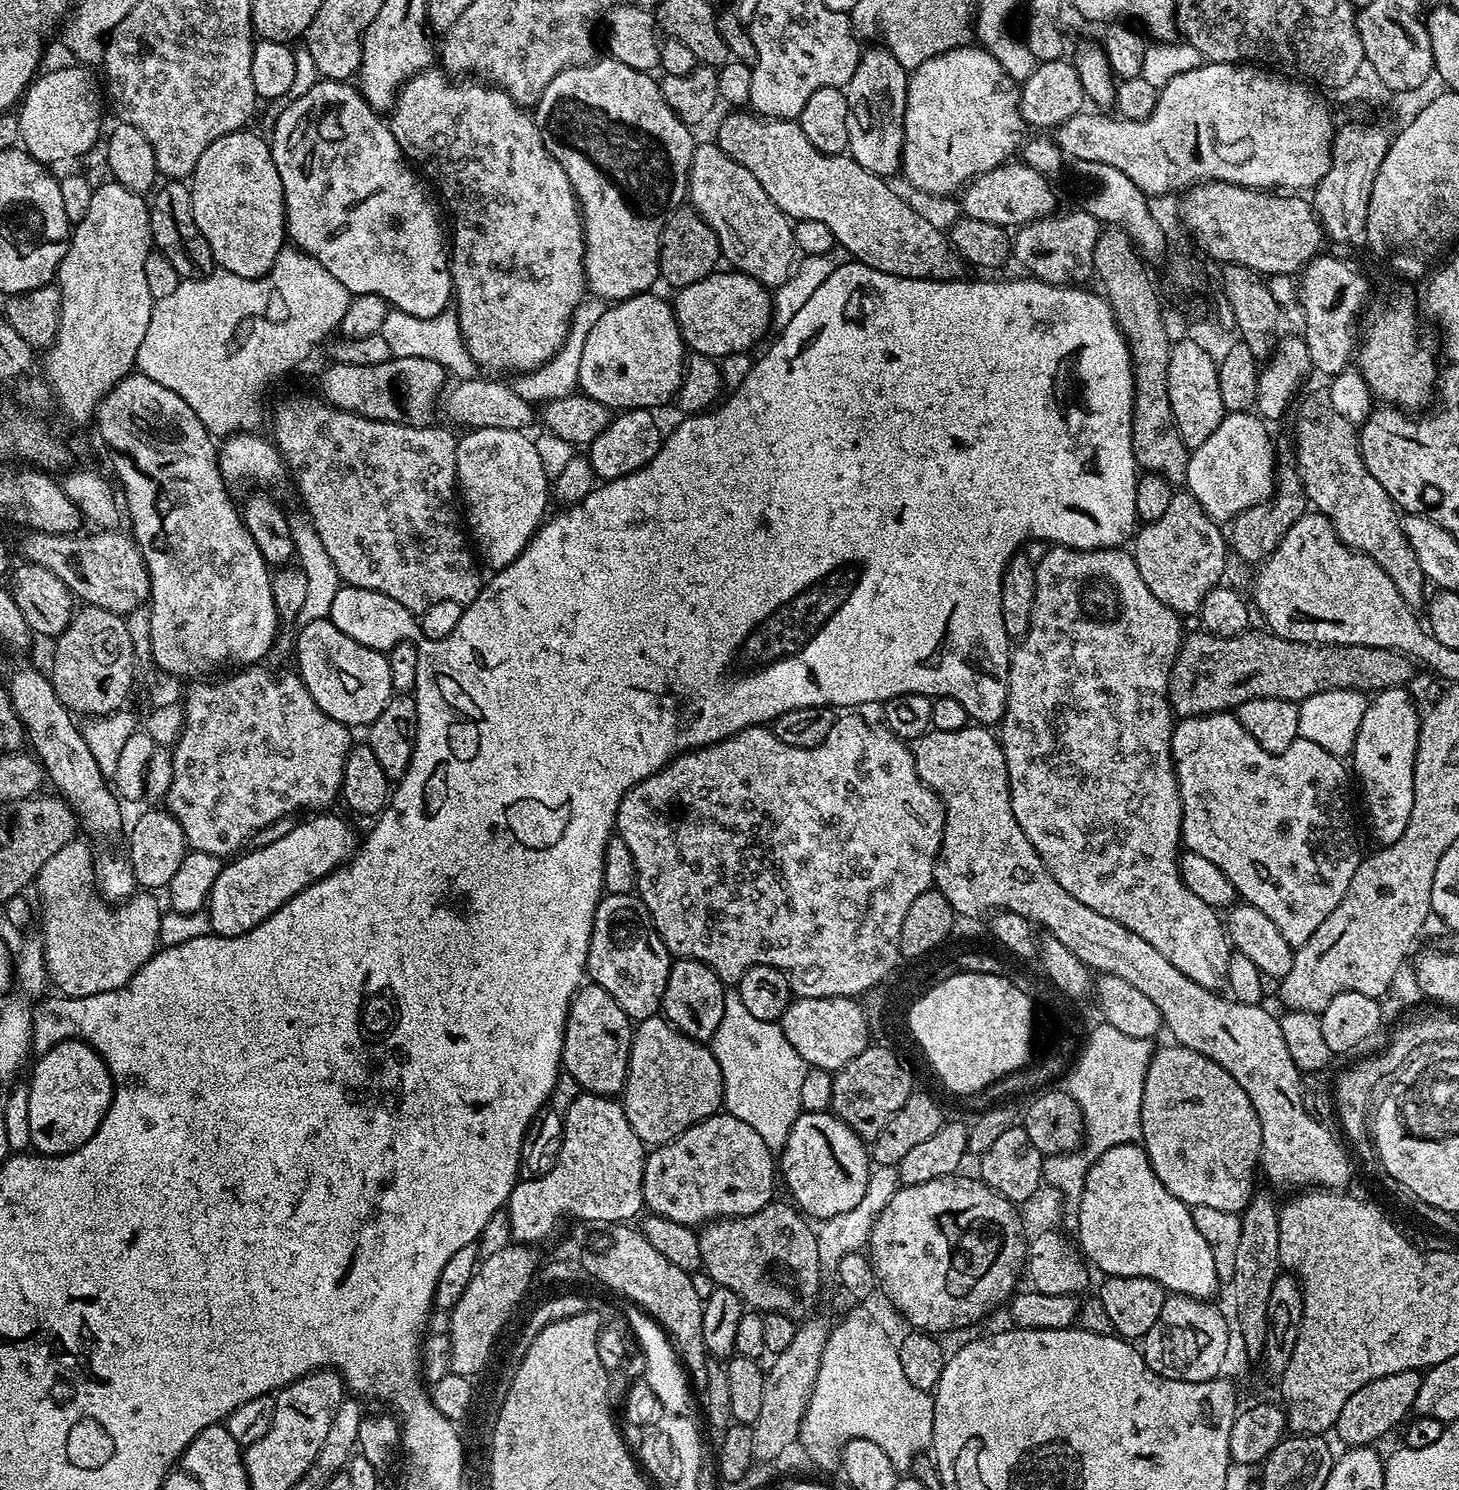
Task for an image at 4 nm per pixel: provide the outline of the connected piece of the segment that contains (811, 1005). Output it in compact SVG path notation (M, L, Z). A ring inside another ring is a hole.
M835 996L834 998L793 999L778 1021L786 1034L786 1042L798 1050L805 1064L813 1068L825 1068L835 1074L846 1062L858 1058L862 1050L870 1046L868 1028L870 1021L864 1013L864 1005L859 999L851 996Z

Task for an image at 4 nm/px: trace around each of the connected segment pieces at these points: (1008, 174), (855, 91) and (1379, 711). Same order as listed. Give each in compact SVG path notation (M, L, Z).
M1023 162L1001 164L999 168L976 176L964 185L962 195L959 197L960 204L964 207L963 215L978 218L978 222L994 222L1005 230L1015 230L1024 227L1025 224L1033 224L1035 220L1043 220L1045 216L1051 216L1057 211L1056 192L1048 184L1051 184L1049 177L1034 170L1029 164Z
M865 47L860 54L858 70L846 85L848 113L848 152L853 160L866 170L885 178L901 171L900 159L904 153L904 115L910 72L890 54L887 48Z
M1407 687L1385 688L1371 697L1366 714L1360 723L1356 741L1350 753L1350 764L1364 781L1360 788L1364 791L1364 808L1368 811L1368 824L1372 827L1372 836L1377 845L1393 844L1402 838L1402 830L1410 822L1410 810L1414 807L1414 762L1420 733L1421 713L1416 713L1416 704L1408 693Z

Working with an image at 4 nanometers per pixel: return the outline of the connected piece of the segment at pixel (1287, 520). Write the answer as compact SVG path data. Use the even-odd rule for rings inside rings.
M1281 459L1276 466L1276 483L1274 495L1262 504L1256 504L1245 512L1239 512L1235 520L1231 521L1232 536L1230 532L1230 548L1251 566L1259 565L1275 550L1280 539L1294 526L1294 522L1305 512L1309 511L1310 503L1304 493L1303 483L1300 480L1299 470L1291 459Z

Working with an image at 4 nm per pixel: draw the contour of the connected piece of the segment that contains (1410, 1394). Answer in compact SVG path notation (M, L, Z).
M1402 1370L1398 1374L1386 1374L1382 1378L1374 1378L1374 1382L1366 1382L1362 1390L1354 1390L1350 1398L1346 1398L1346 1406L1342 1406L1342 1414L1338 1414L1334 1435L1344 1446L1362 1448L1375 1445L1395 1424L1405 1423L1404 1415L1414 1409L1414 1398L1418 1398L1418 1386L1421 1373L1416 1370Z

